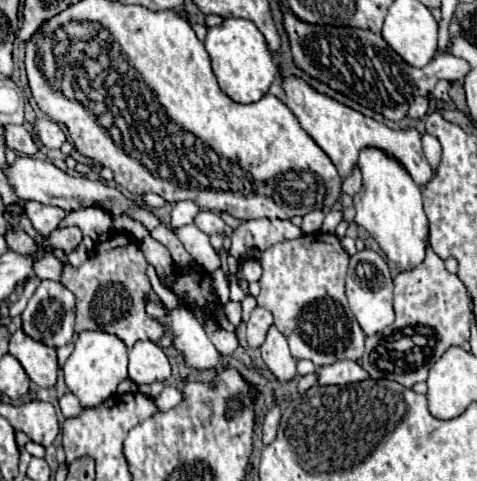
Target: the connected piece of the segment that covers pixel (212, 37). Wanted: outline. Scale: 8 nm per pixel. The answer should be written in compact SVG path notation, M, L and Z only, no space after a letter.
M231 17L231 19L223 19L221 25L211 27L207 31L205 49L213 61L213 71L217 75L219 87L237 103L259 101L277 77L279 69L273 61L273 55L267 49L265 37L247 19Z

